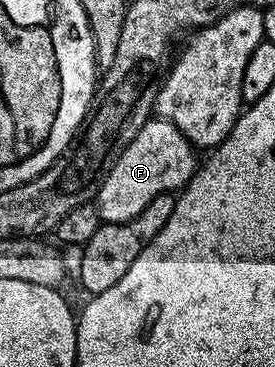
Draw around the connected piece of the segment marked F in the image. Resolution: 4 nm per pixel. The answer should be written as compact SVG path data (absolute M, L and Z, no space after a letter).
M149 118L142 132L130 140L126 152L118 156L114 168L110 168L106 180L102 180L102 188L96 193L94 201L101 223L122 224L134 220L134 216L138 216L142 208L154 200L154 196L183 190L198 169L195 153L197 151L192 143L182 132L178 132L178 128L174 128L174 124L164 118Z

